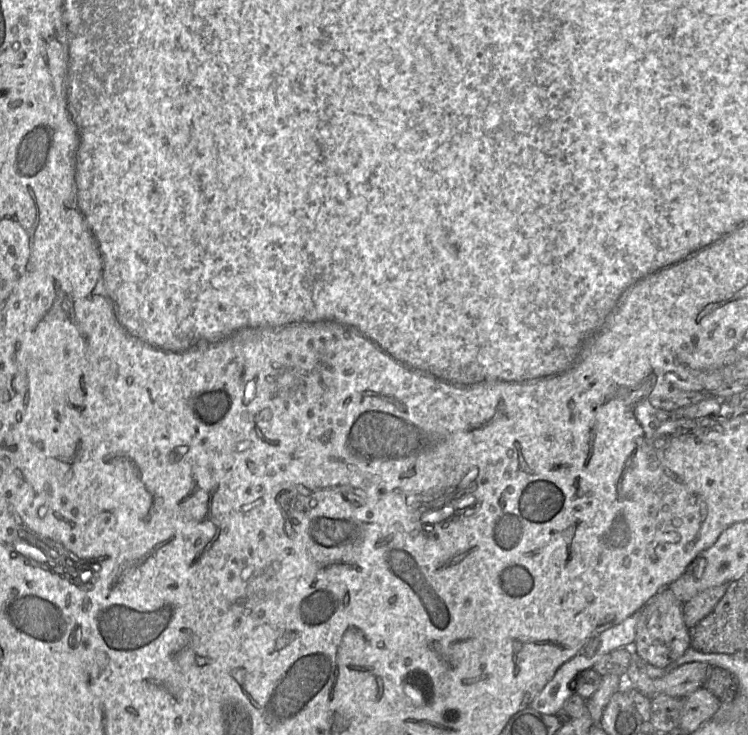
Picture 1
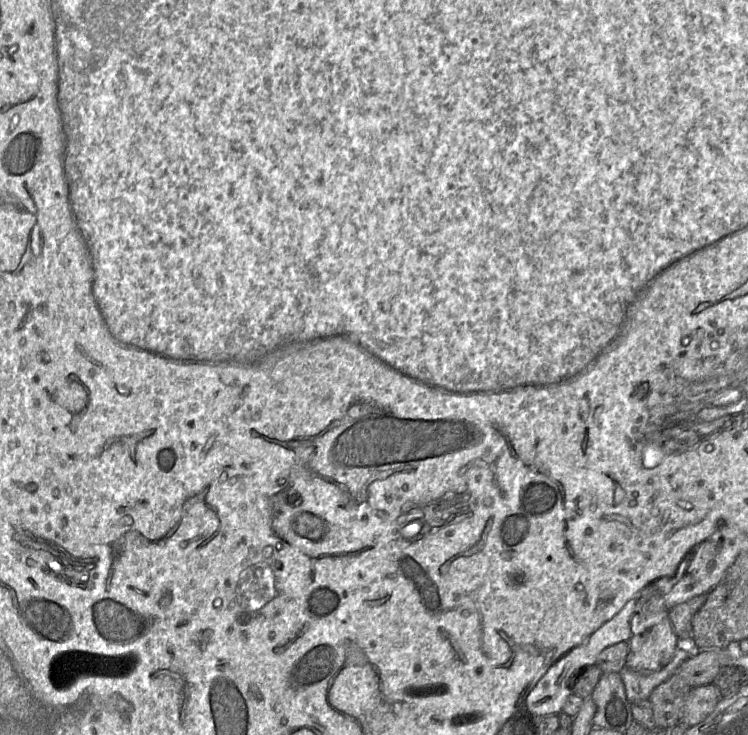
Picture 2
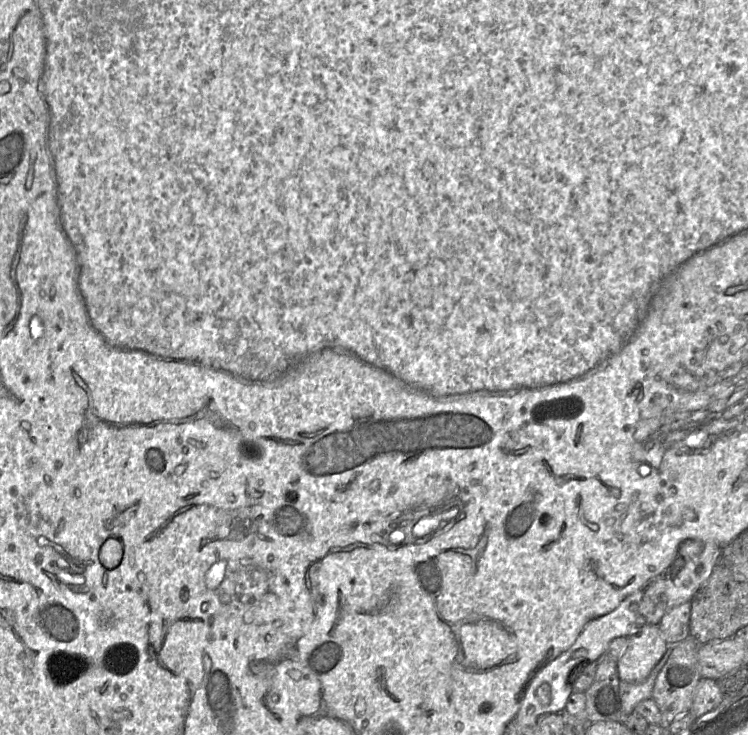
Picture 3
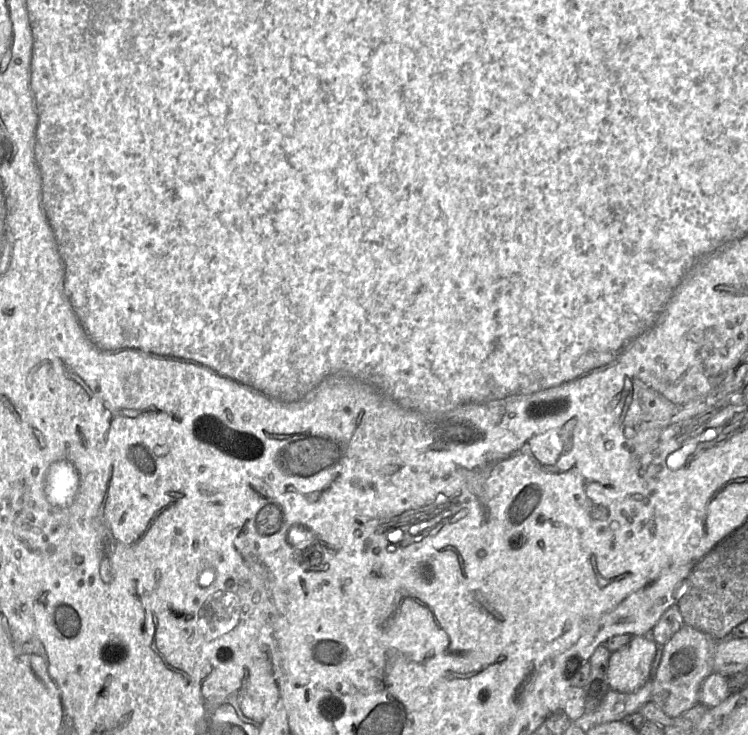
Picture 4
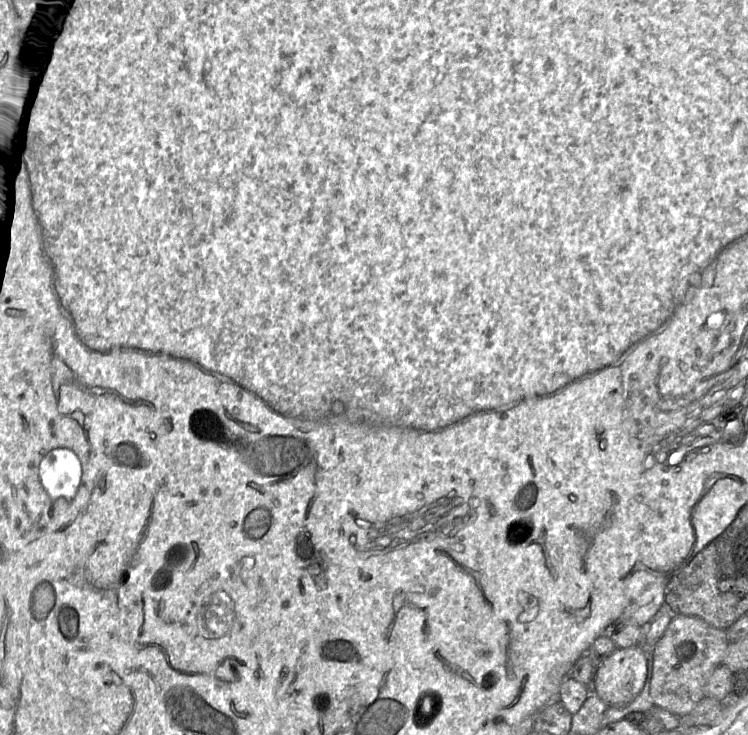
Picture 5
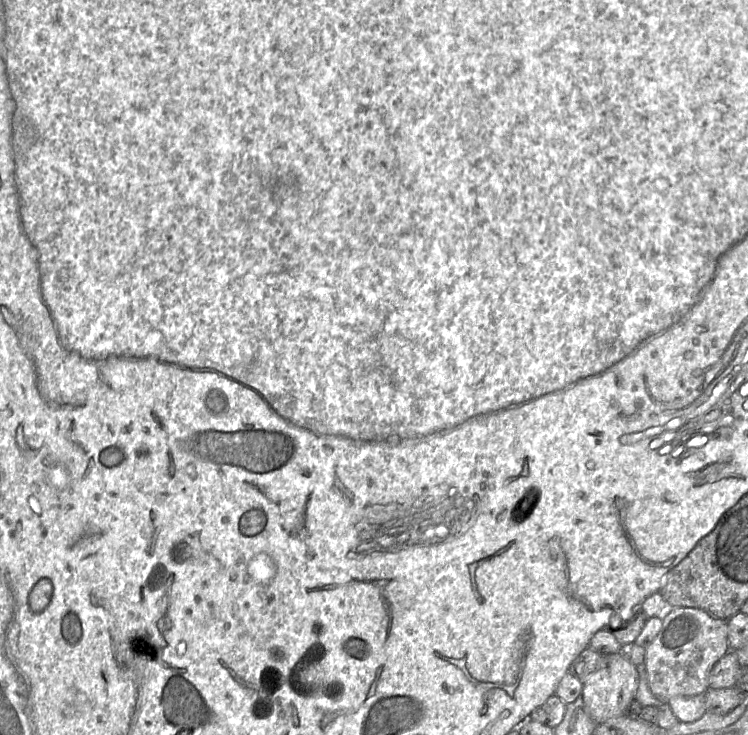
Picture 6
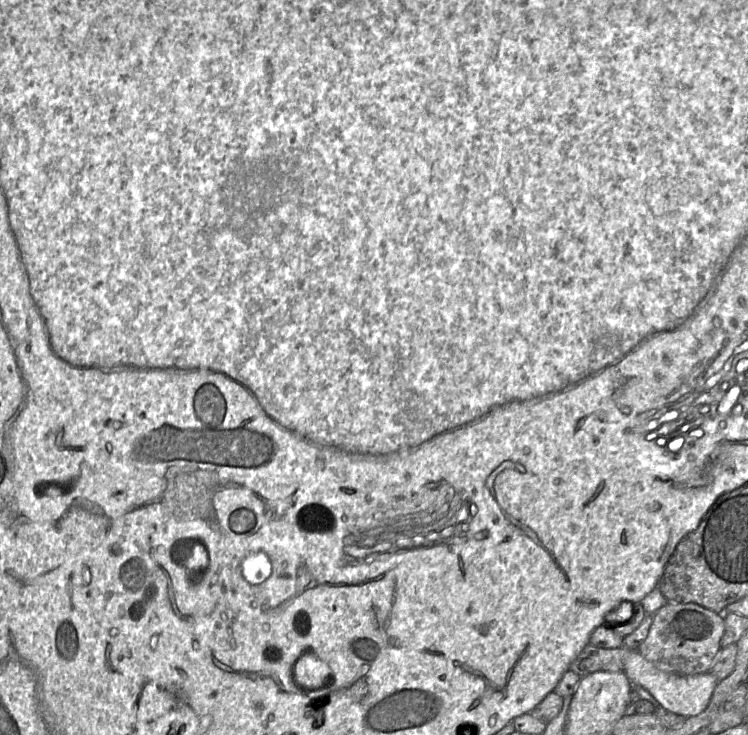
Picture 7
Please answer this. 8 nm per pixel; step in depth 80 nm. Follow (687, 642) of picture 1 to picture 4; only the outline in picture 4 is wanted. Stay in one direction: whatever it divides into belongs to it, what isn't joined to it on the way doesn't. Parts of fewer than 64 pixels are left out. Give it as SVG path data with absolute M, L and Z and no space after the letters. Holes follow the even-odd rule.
M649 635L632 636L627 645L611 653L607 680L611 690L633 693L650 678L658 645Z

